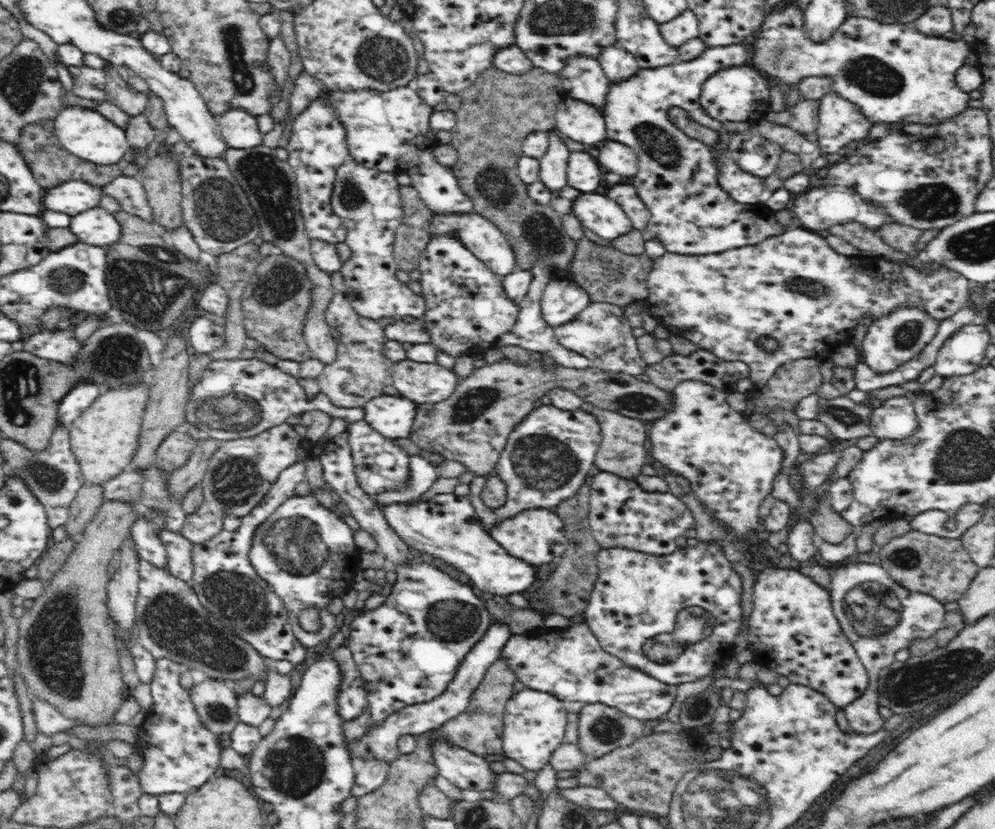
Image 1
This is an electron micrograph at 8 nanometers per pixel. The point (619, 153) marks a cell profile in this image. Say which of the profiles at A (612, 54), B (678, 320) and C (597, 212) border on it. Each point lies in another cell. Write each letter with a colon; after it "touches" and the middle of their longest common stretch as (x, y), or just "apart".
A: apart
B: apart
C: apart

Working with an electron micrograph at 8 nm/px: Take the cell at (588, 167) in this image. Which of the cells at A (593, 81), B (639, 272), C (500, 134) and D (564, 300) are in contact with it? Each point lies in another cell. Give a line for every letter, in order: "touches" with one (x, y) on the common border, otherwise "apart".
A: apart
B: apart
C: apart
D: apart

